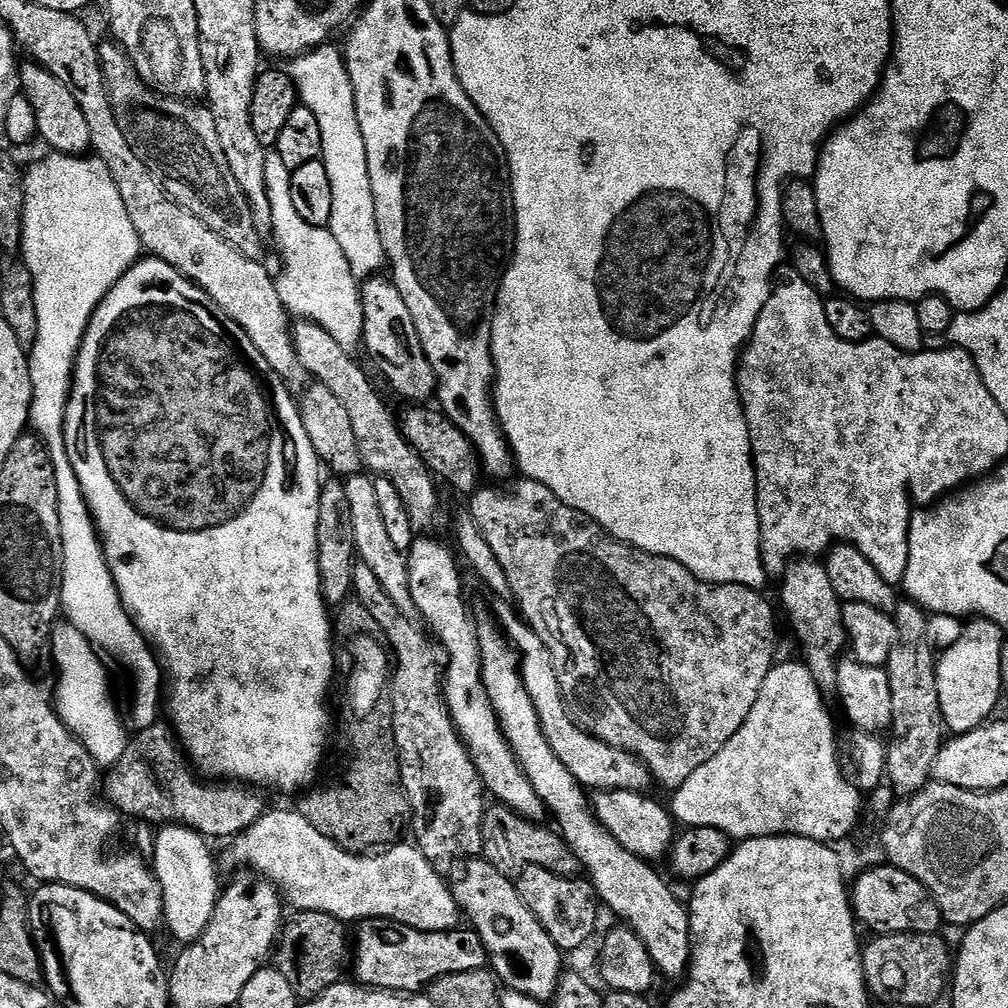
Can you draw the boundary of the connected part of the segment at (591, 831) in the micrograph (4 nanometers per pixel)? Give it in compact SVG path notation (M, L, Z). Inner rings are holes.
M481 623L476 629L476 638L480 643L480 673L500 729L514 750L521 770L526 778L530 778L545 809L556 819L555 827L580 860L581 869L591 880L601 905L607 911L609 908L620 919L617 921L632 928L634 934L642 938L646 950L650 952L652 965L661 977L683 981L688 975L688 965L692 963L692 931L685 901L680 901L668 889L667 882L652 869L655 867L649 861L630 854L630 850L626 850L626 846L622 846L610 830L596 821L596 813L592 810L584 785L576 781L574 774L558 762L554 750L550 750L550 742L546 742L534 702L528 697L524 678L520 675L517 657L497 625L492 624Z

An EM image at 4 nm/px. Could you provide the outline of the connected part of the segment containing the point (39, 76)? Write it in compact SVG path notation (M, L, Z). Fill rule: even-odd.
M24 62L20 65L20 91L23 96L34 106L36 131L39 139L49 144L53 153L61 156L82 156L91 149L90 129L86 127L86 118L78 102L74 102L74 94L62 86L54 74L40 67L35 62Z

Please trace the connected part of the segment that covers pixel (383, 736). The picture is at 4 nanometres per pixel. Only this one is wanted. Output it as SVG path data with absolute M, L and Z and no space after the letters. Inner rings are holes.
M381 698L359 721L352 744L356 747L356 757L344 772L341 788L328 788L325 792L309 791L299 797L299 812L306 822L326 834L338 846L348 852L368 854L373 850L383 850L399 841L410 824L408 796L402 787L402 770L398 746L394 742L394 710L391 702Z

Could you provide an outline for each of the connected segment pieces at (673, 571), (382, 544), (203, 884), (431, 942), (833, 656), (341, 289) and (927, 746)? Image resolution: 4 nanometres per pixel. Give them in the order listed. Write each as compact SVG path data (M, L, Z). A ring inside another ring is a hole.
M527 478L513 486L512 492L499 492L496 488L481 487L471 493L470 511L478 530L482 530L482 538L486 538L490 550L494 550L499 565L506 572L506 582L510 582L512 600L519 615L531 627L541 634L549 634L557 628L568 652L559 653L556 670L560 677L560 689L564 702L576 725L583 732L589 732L602 742L615 748L626 750L631 756L637 756L646 765L649 772L667 790L675 790L703 766L738 734L742 722L750 714L754 702L758 702L758 690L762 690L762 682L766 682L766 674L772 669L776 656L776 616L768 605L768 600L757 589L738 586L737 584L708 584L700 580L682 562L674 562L665 556L655 556L649 552L638 550L629 544L616 540L594 518L582 514L582 510L574 510L574 506L566 506L555 494L554 490L546 490L542 482L534 482Z
M361 474L349 476L344 480L346 486L346 498L350 498L350 518L354 518L354 542L356 543L356 555L374 575L378 582L382 582L382 590L390 594L394 604L406 613L413 611L412 598L410 596L410 574L408 573L408 557L394 546L390 539L385 523L382 522L382 510L378 510L378 490L376 480L371 475Z
M170 824L159 829L160 832L156 836L156 864L154 860L154 871L156 877L160 879L160 885L162 886L162 894L164 895L164 922L166 925L166 932L169 932L176 940L181 940L181 945L187 946L196 943L200 936L206 930L206 926L210 922L210 918L216 912L216 904L220 900L220 894L222 891L222 883L220 884L220 876L216 873L216 860L212 857L212 852L208 847L210 847L209 841L202 837L194 831L192 828L185 828L178 824Z
M362 920L357 928L360 929L354 932L355 979L365 988L420 994L446 974L489 967L482 938L468 926L457 926L450 932L427 932L396 920Z
M797 558L785 570L782 583L784 585L780 588L780 600L784 603L784 612L788 615L788 620L792 623L792 628L796 631L801 646L804 647L803 663L807 664L810 674L814 674L814 682L820 691L825 694L831 693L838 682L836 665L842 656L840 651L843 648L845 651L846 637L842 618L842 601L838 598L838 594L834 594L834 585L830 582L827 567L816 558Z
M274 150L265 153L266 188L270 198L272 234L278 238L284 268L277 277L279 297L289 315L314 321L344 350L355 353L362 344L364 311L361 306L360 284L350 270L342 253L342 246L328 228L310 226L291 201L290 178L292 171L282 156Z
M904 598L896 605L896 611L894 613L894 619L896 622L896 645L894 650L890 654L886 665L886 671L890 678L890 706L892 707L892 726L890 729L890 737L886 744L886 780L892 783L892 788L897 792L897 797L907 798L918 794L926 787L933 779L932 771L934 770L934 758L938 758L941 746L946 742L946 729L944 727L944 719L942 718L942 706L938 702L938 682L936 681L936 665L930 662L928 664L928 652L930 653L930 645L928 642L928 616L924 609L913 604L911 600Z

